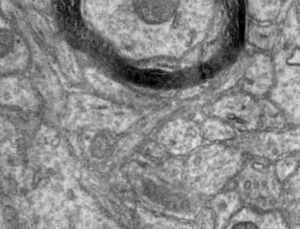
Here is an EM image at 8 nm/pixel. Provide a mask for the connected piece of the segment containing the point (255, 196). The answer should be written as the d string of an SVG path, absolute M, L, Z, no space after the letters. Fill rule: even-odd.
M247 157L234 179L245 206L262 212L280 209L283 183L276 177L274 162Z

